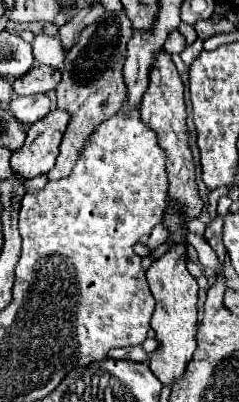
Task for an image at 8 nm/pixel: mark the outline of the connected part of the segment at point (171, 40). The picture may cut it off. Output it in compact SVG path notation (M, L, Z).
M174 29L172 35L168 35L164 49L166 49L168 53L180 53L180 51L184 49L184 37L178 33L178 29Z

